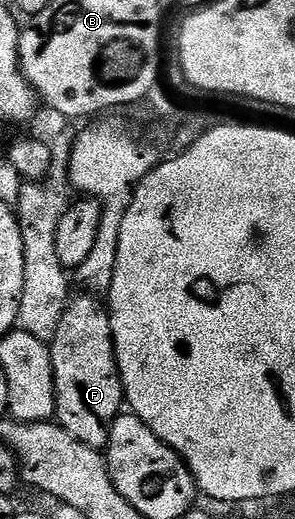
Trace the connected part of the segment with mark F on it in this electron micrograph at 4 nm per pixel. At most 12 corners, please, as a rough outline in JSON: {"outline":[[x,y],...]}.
{"outline":[[68,303],[49,342],[54,419],[107,448],[124,411],[111,314]]}

